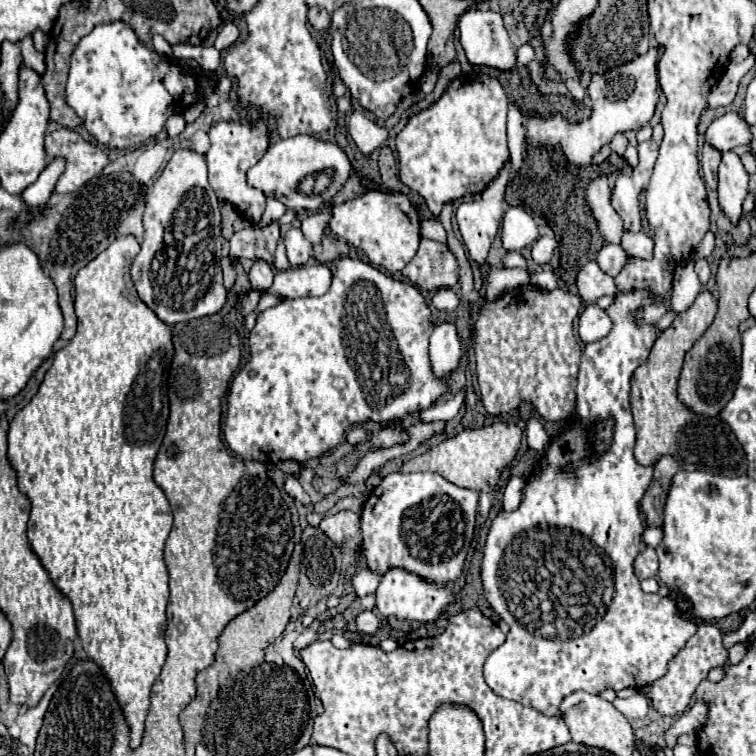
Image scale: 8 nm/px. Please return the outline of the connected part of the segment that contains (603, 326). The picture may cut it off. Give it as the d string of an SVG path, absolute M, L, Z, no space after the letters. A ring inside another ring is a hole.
M588 303L584 311L580 313L580 325L578 335L584 343L594 343L596 339L602 339L610 333L612 321L604 309L600 309L596 303Z

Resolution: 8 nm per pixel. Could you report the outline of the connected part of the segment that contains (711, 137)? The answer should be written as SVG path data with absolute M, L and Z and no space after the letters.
M730 111L712 121L712 125L706 131L706 139L708 143L712 143L712 147L716 147L722 153L738 145L748 145L752 141L752 133L744 117L740 113Z

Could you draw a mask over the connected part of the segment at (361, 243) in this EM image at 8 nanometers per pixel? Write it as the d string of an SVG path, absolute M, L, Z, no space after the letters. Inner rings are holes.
M372 189L360 199L334 205L328 227L334 235L362 249L372 265L384 267L390 273L400 273L406 263L416 255L416 247L420 243L418 211L402 193L382 193L378 189Z

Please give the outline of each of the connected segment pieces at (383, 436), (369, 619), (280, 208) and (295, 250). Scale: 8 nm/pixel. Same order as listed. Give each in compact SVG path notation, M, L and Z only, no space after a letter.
M384 427L380 429L376 435L372 435L372 443L374 447L390 447L390 445L396 445L396 443L404 443L408 439L406 431L404 429L390 429L390 427Z
M362 611L356 619L356 625L358 625L358 631L360 633L366 633L366 635L374 635L380 627L380 617L374 613L374 611Z
M268 197L266 211L264 211L264 217L262 217L260 225L254 225L254 227L264 227L264 225L268 225L270 221L274 221L274 219L280 219L280 217L284 215L284 211L286 211L286 205L284 205L280 199L276 199L276 197Z
M290 227L284 233L284 245L286 245L286 253L288 253L288 261L292 267L300 267L306 265L308 259L312 257L312 243L302 235L300 229Z

